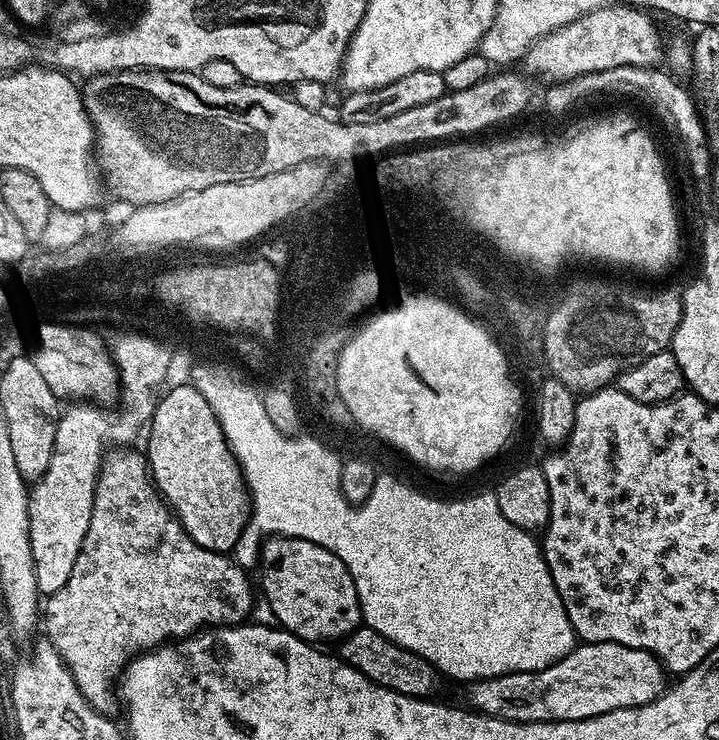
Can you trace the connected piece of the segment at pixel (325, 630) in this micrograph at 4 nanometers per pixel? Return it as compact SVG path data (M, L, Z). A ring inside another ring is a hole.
M269 535L260 545L259 572L260 584L258 580L258 588L259 591L260 588L264 591L264 600L268 603L273 618L276 619L273 621L285 632L292 632L299 640L339 642L361 627L362 617L354 578L350 574L350 570L346 570L342 558L330 554L330 550L302 538Z

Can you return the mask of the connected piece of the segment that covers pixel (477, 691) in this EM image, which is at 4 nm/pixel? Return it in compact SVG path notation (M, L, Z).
M580 642L570 654L549 668L471 681L465 687L468 689L464 696L471 711L510 722L581 720L610 710L654 702L666 691L664 676L666 669L660 659L646 650L622 646L618 642Z

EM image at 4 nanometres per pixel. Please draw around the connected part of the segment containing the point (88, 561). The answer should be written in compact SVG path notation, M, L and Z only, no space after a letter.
M116 450L111 453L105 459L104 463L100 466L100 477L96 480L96 493L94 494L94 502L92 503L92 518L90 520L90 530L86 532L86 538L82 542L82 550L78 554L78 562L74 562L74 570L70 574L70 578L66 582L66 586L62 586L62 590L58 590L54 593L54 595L47 597L43 601L42 604L42 632L44 628L43 635L48 639L50 643L52 643L55 648L58 650L58 654L62 659L64 659L65 666L72 671L72 677L76 679L76 684L80 688L80 693L83 694L84 697L87 698L87 702L96 712L99 712L100 715L112 716L116 713L115 710L119 709L120 702L116 695L116 685L120 676L123 675L124 669L126 669L129 660L133 659L137 654L143 654L146 652L151 652L163 645L165 642L175 642L181 638L187 638L201 630L207 630L213 626L231 626L234 624L242 624L245 623L249 619L248 616L252 612L252 588L254 592L254 584L248 581L249 573L245 571L245 569L241 568L239 564L236 563L235 559L231 555L225 554L223 552L211 552L210 550L206 550L202 546L198 546L194 543L194 541L190 538L190 534L186 534L186 530L180 524L180 520L176 517L175 512L172 511L171 508L168 507L168 503L164 501L163 496L161 496L159 490L156 488L155 484L152 483L152 477L148 470L148 462L147 459L143 455L140 456L136 452L132 452L136 450Z

